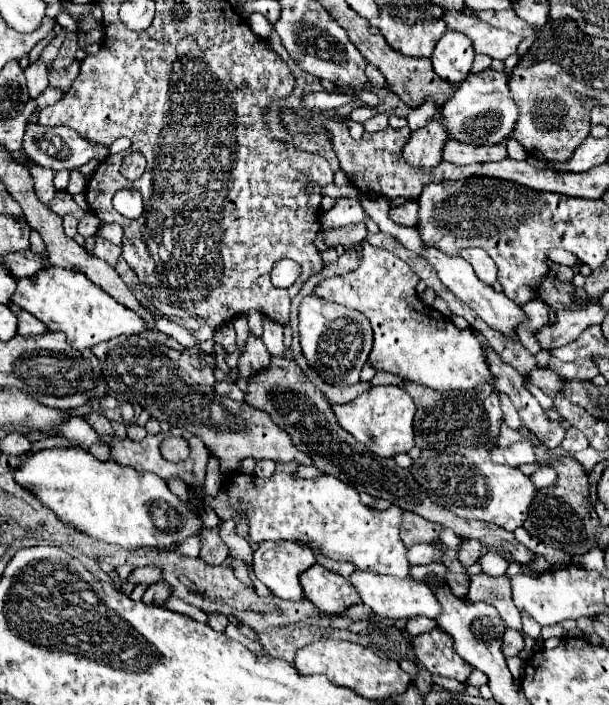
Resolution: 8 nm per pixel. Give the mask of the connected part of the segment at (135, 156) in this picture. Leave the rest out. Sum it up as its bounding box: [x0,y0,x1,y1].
[120,153,146,181]

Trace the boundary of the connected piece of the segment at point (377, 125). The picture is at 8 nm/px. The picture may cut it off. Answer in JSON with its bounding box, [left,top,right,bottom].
[364,115,388,131]

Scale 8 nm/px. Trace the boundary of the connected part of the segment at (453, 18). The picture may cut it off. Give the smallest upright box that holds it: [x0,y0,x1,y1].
[442,11,522,61]

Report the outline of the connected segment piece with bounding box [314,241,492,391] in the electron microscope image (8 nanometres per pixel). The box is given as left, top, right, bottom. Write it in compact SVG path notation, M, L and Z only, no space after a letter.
M362 241L360 247L360 265L350 273L322 279L314 295L352 307L368 317L374 331L374 347L368 361L374 371L386 371L398 375L402 381L418 383L434 391L470 391L478 383L490 383L492 377L486 357L472 329L454 327L448 317L418 299L414 287L420 277L406 261L386 249L372 247L368 241Z

